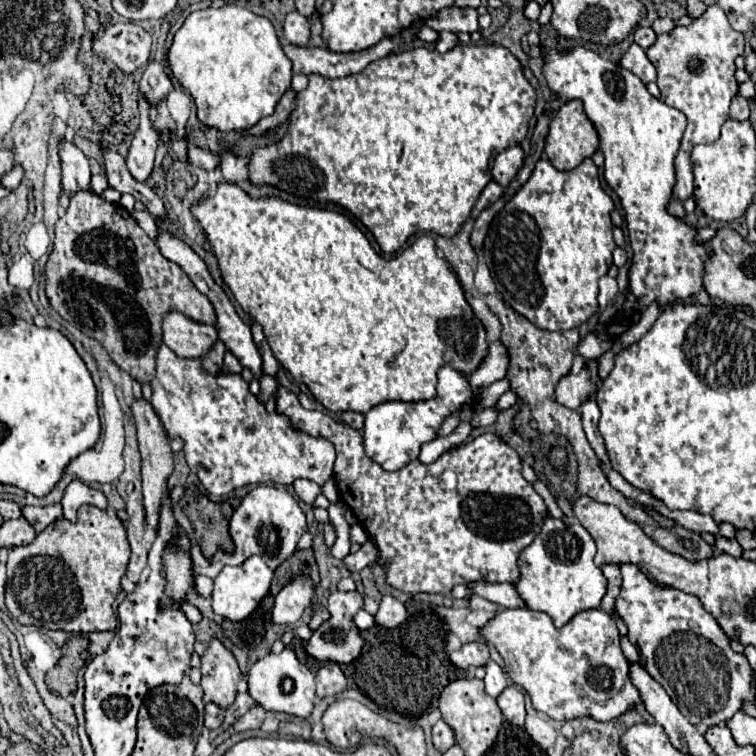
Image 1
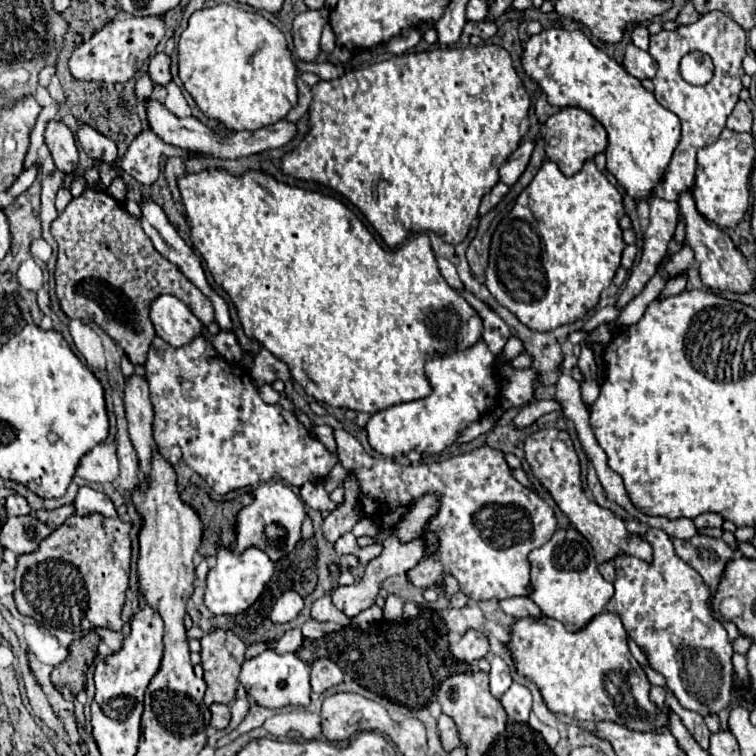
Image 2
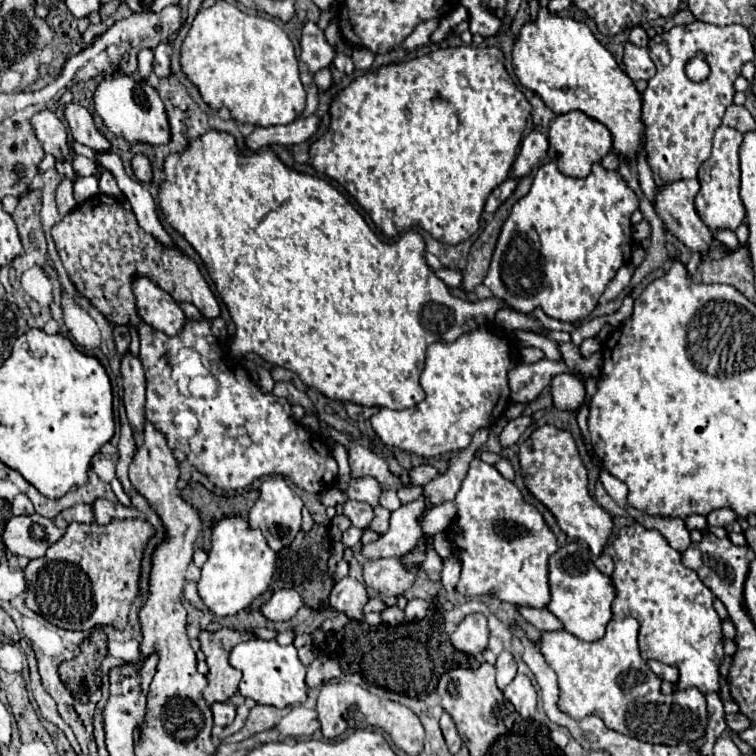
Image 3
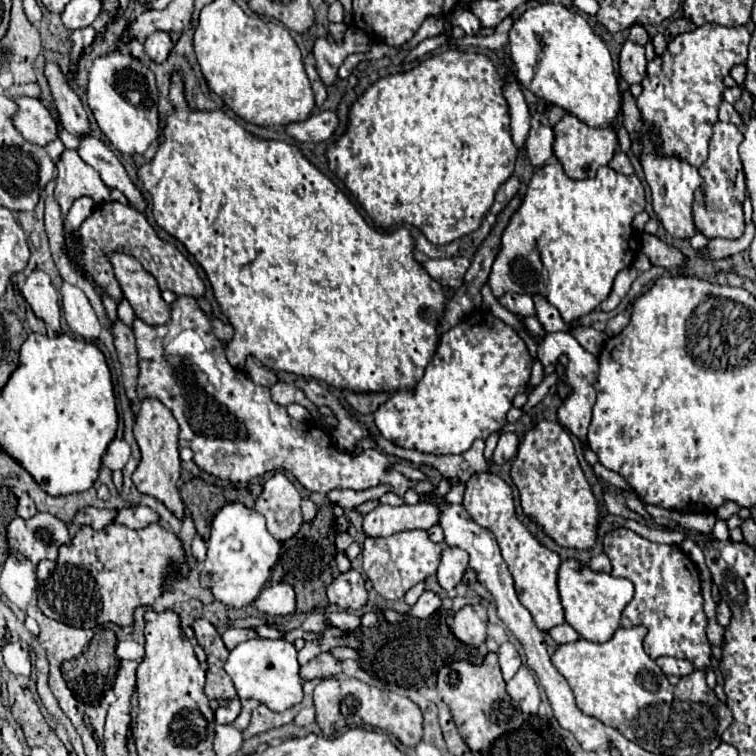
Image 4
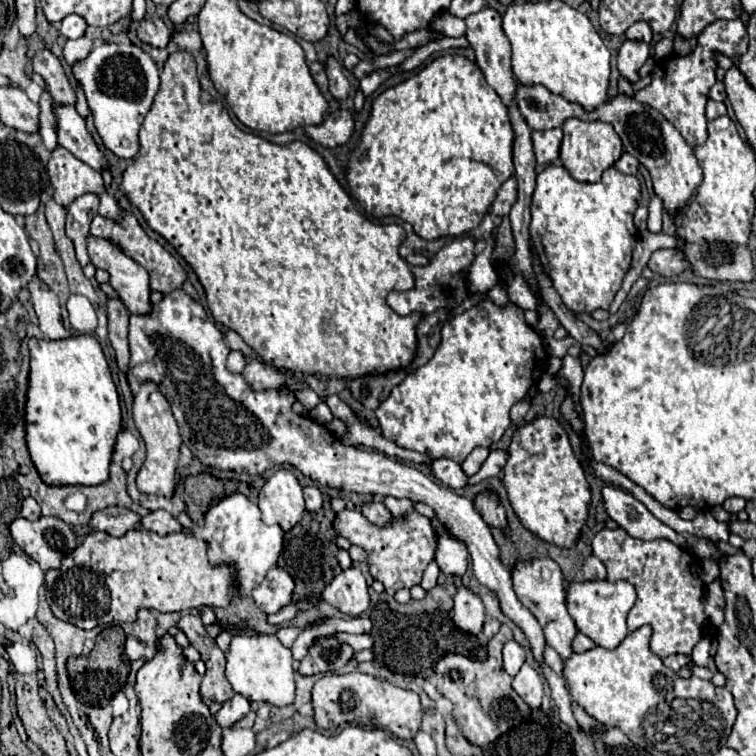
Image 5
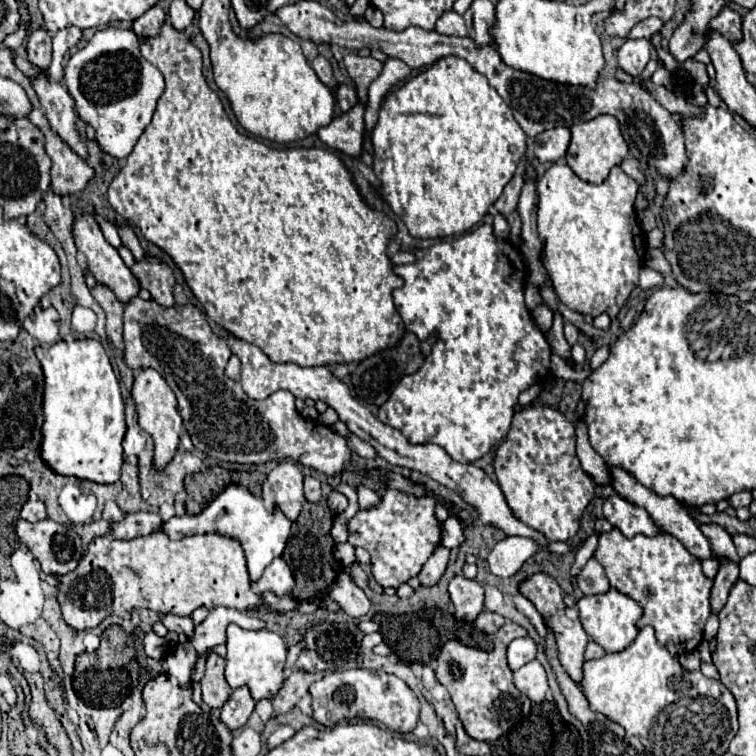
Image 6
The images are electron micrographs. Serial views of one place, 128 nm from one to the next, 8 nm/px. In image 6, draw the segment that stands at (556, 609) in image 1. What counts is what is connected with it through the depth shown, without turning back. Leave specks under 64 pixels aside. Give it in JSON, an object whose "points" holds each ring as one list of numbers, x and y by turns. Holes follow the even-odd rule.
{"points":[[610,588,604,594,594,594,594,596,582,596,578,602,578,614,580,614,580,624,584,628,584,632,596,642,600,644,606,652,620,652,624,650,628,644,632,644,632,640,638,636,638,628,636,628,636,620,640,618,640,604,636,604,630,596,618,592,616,588]]}

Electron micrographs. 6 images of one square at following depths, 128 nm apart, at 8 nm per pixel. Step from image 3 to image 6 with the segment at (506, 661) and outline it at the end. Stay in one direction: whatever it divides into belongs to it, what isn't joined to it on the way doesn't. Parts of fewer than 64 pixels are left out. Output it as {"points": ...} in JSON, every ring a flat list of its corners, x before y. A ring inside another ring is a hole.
{"points":[[516,638,508,644,508,666,512,672,516,672,520,666,524,666,528,660,536,658,536,644,530,638]]}

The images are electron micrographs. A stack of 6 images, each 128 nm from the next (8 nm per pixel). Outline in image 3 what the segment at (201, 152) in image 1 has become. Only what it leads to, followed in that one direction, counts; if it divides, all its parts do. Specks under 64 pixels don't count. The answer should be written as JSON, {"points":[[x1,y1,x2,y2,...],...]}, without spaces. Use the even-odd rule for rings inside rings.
{"points":[[152,48,142,50,142,52,138,54,138,74,140,74,142,80,148,80,148,76,152,74,152,60,154,60],[136,154,136,156,130,160,130,166,132,166,134,176,136,176,142,184,152,182,152,164,150,164,150,160,148,160,146,154]]}

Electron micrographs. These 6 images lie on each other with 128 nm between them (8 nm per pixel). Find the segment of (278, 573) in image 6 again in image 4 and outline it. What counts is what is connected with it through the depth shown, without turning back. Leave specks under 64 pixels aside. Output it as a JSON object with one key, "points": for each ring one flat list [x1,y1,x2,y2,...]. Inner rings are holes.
{"points":[[284,582,270,584,260,592,254,606,258,608,258,612,268,616,288,616,296,610,294,590,290,584,284,584]]}

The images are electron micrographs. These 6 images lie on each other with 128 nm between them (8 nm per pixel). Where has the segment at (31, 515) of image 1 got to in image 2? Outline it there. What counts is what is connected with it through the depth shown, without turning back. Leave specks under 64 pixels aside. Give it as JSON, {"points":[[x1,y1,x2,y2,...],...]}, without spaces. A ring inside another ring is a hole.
{"points":[[72,504,70,506,60,506,60,508,56,508,56,510,38,510,36,512,36,518,40,520,40,522,44,522,50,530,54,530,54,528,58,528,68,516,72,516,74,514,74,508,72,508]]}

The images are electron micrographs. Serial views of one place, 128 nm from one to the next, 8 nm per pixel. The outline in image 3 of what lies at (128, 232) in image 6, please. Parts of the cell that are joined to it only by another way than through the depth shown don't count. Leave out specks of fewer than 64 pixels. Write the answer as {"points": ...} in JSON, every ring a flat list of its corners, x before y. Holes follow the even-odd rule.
{"points":[[74,156,74,170,80,176,92,176,92,174,96,174,96,164,84,156],[64,178,56,190,56,204,58,204,58,212,64,216,68,212,72,212,72,208,76,208,76,200,73,194,73,181]]}

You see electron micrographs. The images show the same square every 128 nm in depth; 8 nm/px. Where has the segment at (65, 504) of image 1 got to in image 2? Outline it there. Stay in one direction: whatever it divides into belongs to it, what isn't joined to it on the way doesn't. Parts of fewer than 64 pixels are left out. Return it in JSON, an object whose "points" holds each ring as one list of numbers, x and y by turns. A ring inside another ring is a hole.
{"points":[[82,486,74,498,76,516,88,516,92,512,100,512,102,516,114,516,114,506,110,500,106,500,106,494,100,490,94,490,90,486]]}

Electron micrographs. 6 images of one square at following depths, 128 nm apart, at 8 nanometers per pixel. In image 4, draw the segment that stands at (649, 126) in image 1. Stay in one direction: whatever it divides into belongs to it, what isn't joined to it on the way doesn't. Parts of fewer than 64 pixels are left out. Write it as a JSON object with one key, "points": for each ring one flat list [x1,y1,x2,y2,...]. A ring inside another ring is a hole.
{"points":[[546,2,546,4,534,6,534,8,528,8,512,24,510,60,514,64,518,82,524,88,528,88,532,94,536,94,540,100,574,114,588,126,596,126,596,128,612,128,614,126,616,116,622,108,622,92,618,86,618,78,614,74,612,58,610,58,606,44,594,34,590,24,580,14,574,14,566,6,556,4,556,2]]}

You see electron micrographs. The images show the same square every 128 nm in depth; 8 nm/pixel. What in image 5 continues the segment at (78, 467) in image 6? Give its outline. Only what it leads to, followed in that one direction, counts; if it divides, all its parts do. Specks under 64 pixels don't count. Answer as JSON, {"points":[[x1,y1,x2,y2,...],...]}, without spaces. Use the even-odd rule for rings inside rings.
{"points":[[94,336,64,340,30,338,30,374,26,392,26,446,40,478,48,486,96,486,108,480,112,450,120,432,120,400,104,352]]}

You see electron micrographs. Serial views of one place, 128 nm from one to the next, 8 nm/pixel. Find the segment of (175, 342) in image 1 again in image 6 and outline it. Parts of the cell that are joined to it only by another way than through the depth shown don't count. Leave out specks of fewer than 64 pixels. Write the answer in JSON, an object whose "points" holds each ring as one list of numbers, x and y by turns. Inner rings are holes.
{"points":[[84,212,80,218,76,218,76,222,74,222,74,240,76,240,78,250,88,258,88,268,90,268,90,272,94,274,94,278,96,278,100,284,108,286,108,288,116,294,118,300,122,300,122,302,126,304,126,302,130,302,132,298,138,296,138,292,140,292,140,282,138,282,138,278,136,278,136,276,132,274,132,270,122,262,118,250,112,248,112,246,106,242,106,238,102,236,102,230,100,230,98,222,94,220,92,212]]}

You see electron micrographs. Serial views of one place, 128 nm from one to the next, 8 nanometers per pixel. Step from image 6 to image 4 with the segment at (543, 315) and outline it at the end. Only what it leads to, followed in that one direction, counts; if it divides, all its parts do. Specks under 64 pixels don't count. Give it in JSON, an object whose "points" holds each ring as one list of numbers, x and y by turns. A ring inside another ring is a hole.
{"points":[[504,294,498,298,498,302,508,308,512,314,518,314,518,316,534,316,536,310,534,310,534,302,530,296,524,296,524,294]]}

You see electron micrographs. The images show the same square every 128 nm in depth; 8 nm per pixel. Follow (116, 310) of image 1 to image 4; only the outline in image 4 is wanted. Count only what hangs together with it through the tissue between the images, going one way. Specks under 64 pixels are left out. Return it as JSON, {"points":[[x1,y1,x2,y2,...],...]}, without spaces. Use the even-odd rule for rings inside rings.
{"points":[[114,200,96,204,92,214,80,224,80,228,72,234,66,234,64,252,74,264,74,268,82,272,84,278,90,278,94,286,102,288,117,303,123,299,123,293,108,260,114,252,122,252,136,258,142,264,142,268,158,280,162,290,170,290,178,296,192,296,192,298,204,296,206,292,204,282,200,280,196,268,188,262,188,258,176,246,164,242,156,234,156,230,148,224,144,214,136,212,128,204,120,204],[76,238,80,238,80,242,76,242]]}

